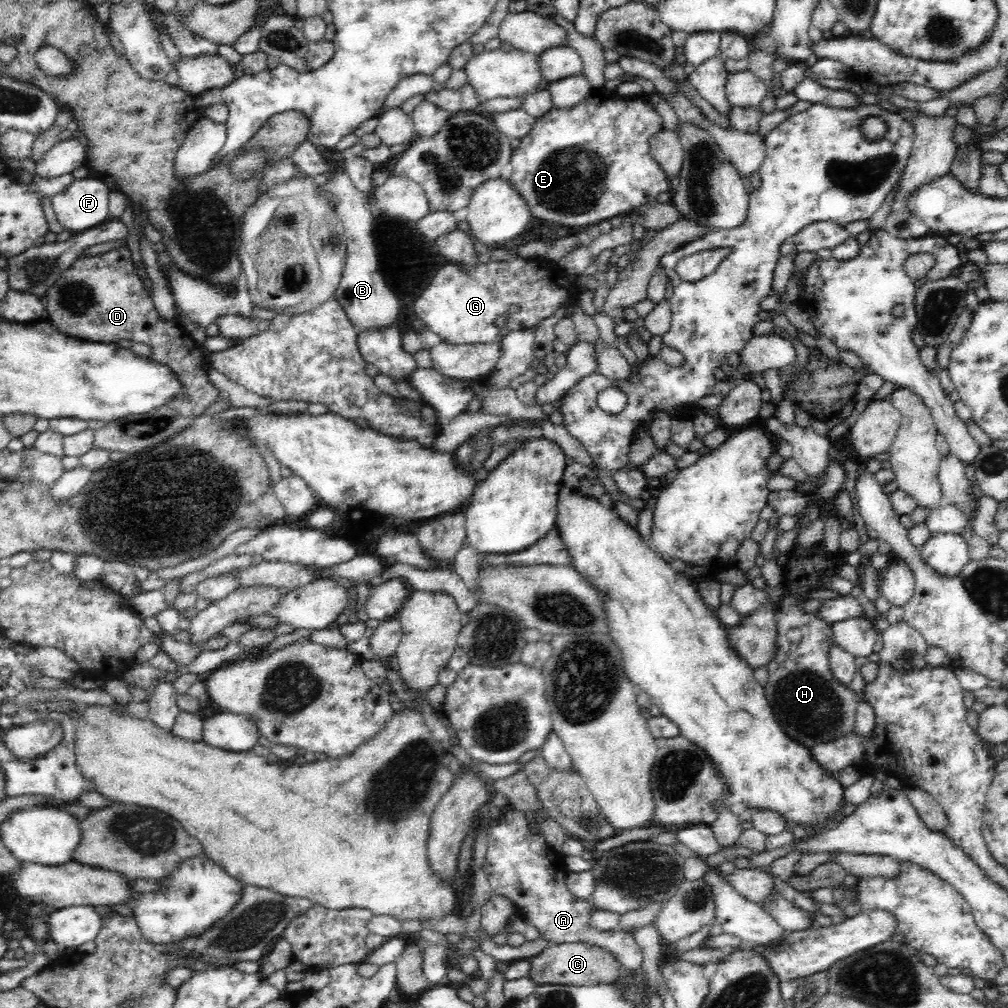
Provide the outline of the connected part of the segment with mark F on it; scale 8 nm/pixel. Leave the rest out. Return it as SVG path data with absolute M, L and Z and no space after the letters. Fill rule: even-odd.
M99 175L74 179L66 190L52 196L58 222L73 233L94 228L110 220L110 185Z

